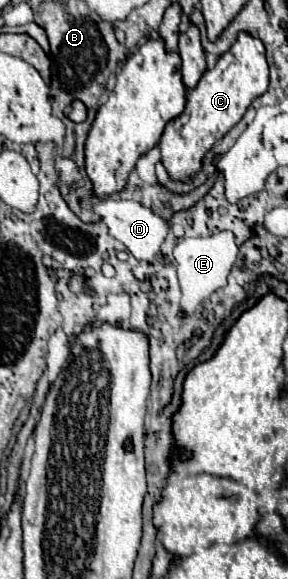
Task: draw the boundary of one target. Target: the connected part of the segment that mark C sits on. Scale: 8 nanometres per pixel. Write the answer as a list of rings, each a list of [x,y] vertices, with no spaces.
[[[242,32],[234,46],[218,58],[216,66],[204,72],[198,86],[188,96],[184,114],[174,118],[166,126],[158,144],[162,154],[160,162],[164,164],[172,180],[190,182],[192,176],[202,170],[202,158],[214,146],[214,142],[242,120],[252,100],[266,92],[268,64],[264,52],[264,44],[258,38],[252,38],[250,34]]]

